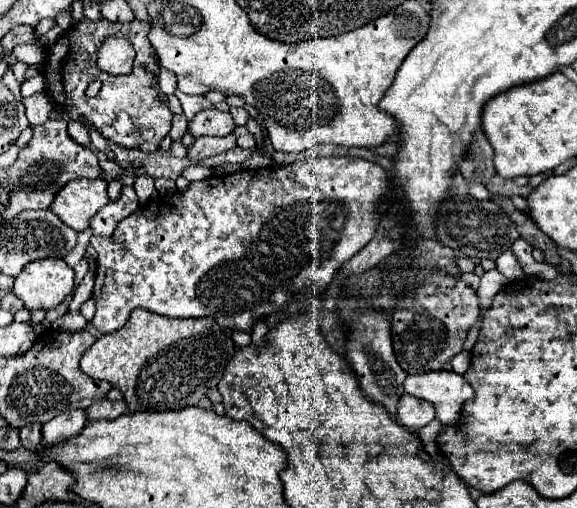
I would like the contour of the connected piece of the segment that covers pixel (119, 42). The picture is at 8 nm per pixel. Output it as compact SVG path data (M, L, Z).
M108 37L102 41L98 49L98 67L112 75L128 75L132 73L134 63L134 47L124 37Z

